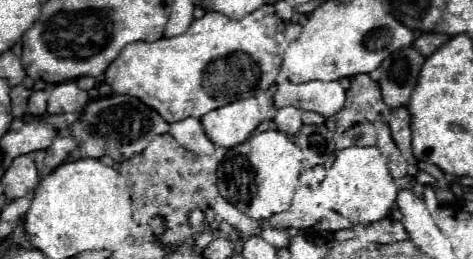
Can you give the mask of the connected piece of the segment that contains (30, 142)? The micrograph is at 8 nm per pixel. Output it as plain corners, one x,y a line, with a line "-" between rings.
44,122
24,124
22,126
22,154
48,148
54,136
56,136
56,132

